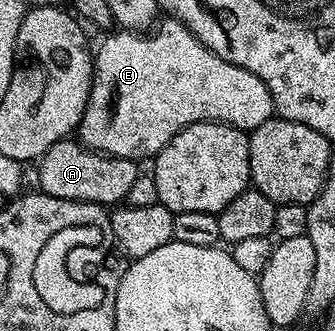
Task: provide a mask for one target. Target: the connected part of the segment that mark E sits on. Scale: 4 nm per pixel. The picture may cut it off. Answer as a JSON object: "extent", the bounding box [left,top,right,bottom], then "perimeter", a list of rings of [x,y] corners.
{"extent":[77,20,275,162],"perimeter":[[[165,20],[146,34],[139,30],[112,31],[104,35],[107,37],[103,45],[94,53],[95,76],[91,79],[91,93],[77,136],[87,147],[102,152],[104,156],[120,156],[139,162],[142,156],[158,156],[160,150],[190,124],[218,122],[232,124],[234,128],[254,130],[272,119],[275,103],[265,82],[257,74],[206,48],[179,20]]]}

